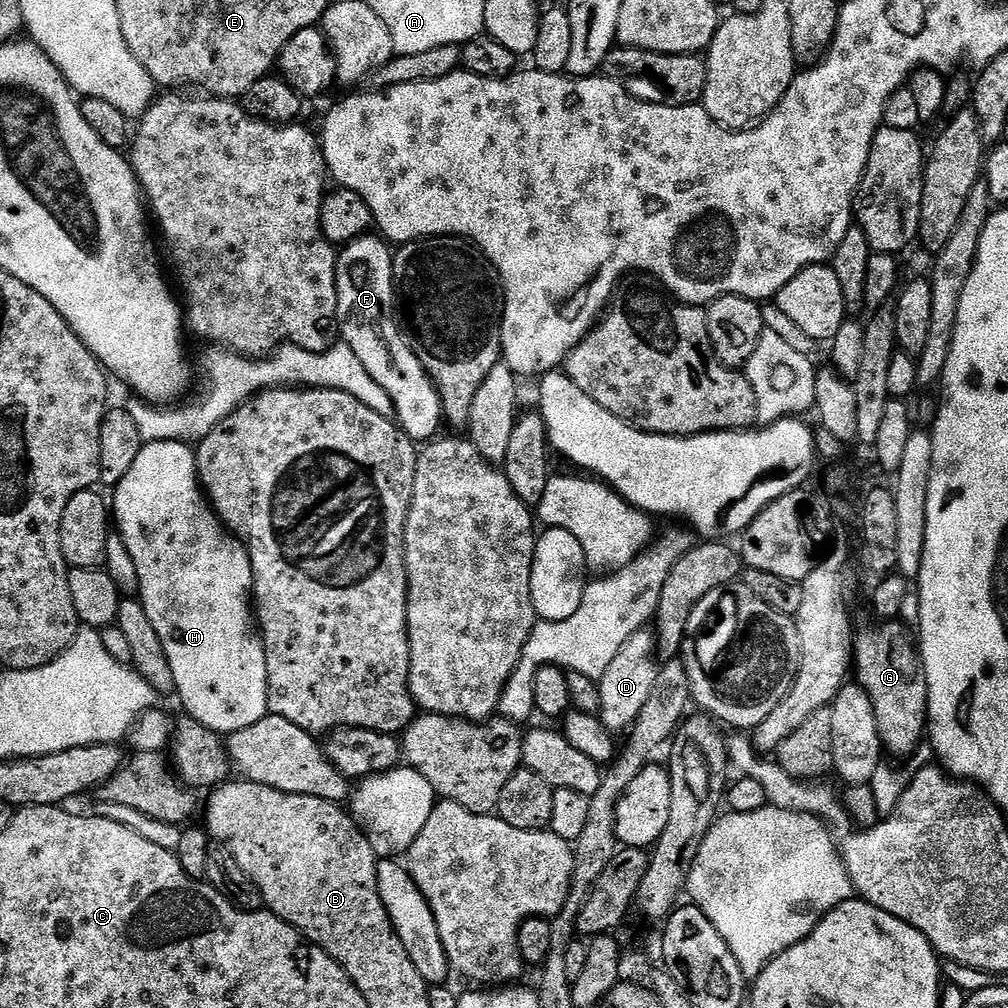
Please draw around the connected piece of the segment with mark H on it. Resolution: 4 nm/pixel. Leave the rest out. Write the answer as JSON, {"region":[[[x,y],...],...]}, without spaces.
{"region":[[[178,440],[166,442],[145,443],[144,449],[138,454],[134,466],[126,473],[126,478],[114,489],[114,524],[118,527],[118,534],[126,542],[126,550],[130,550],[134,558],[134,566],[138,569],[140,591],[138,599],[146,606],[146,618],[154,626],[154,634],[162,641],[162,650],[166,650],[166,658],[170,662],[170,670],[174,674],[176,683],[175,695],[180,696],[180,704],[185,708],[191,719],[197,720],[212,732],[231,734],[238,730],[246,730],[246,726],[254,726],[268,711],[268,675],[266,674],[266,654],[264,642],[258,631],[257,621],[254,619],[254,585],[252,582],[252,563],[248,557],[248,549],[241,540],[236,539],[220,522],[219,516],[208,503],[196,475],[196,453],[189,445]]]}

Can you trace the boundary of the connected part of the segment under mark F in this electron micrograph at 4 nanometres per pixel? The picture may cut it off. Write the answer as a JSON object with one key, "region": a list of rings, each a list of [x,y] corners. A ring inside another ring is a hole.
{"region":[[[376,234],[360,236],[339,249],[336,257],[338,336],[354,350],[358,362],[366,366],[366,374],[390,394],[394,419],[401,432],[413,442],[428,442],[439,433],[436,431],[440,424],[442,428],[444,411],[432,380],[400,330],[392,281],[393,255],[393,249]]]}

